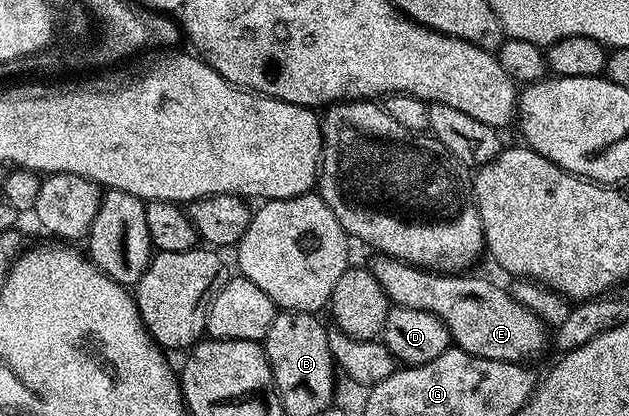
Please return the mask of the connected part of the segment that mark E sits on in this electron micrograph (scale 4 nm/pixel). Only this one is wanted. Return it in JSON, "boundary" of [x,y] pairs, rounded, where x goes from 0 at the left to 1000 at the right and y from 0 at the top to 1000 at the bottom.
{"boundary":[[[596,620],[603,623],[587,632],[587,649],[612,695],[617,721],[630,738],[669,743],[701,762],[722,832],[739,849],[804,873],[831,873],[862,849],[868,786],[852,757],[816,724],[804,688],[792,690],[784,673],[750,656],[700,656],[657,642],[639,623]]]}

